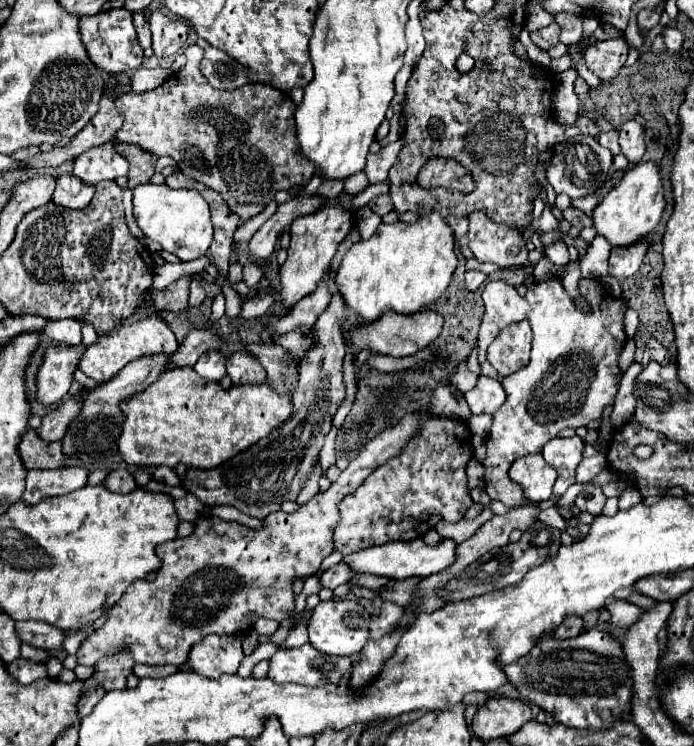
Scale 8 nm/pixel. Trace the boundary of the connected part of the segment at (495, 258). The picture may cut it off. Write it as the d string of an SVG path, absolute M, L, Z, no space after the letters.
M482 211L472 213L468 219L468 247L480 263L494 263L498 267L526 263L528 249L522 233L506 225L494 225Z

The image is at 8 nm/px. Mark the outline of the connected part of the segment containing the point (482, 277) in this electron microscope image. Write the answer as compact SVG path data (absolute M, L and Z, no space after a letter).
M466 271L464 277L466 277L468 291L476 291L486 281L486 273L482 273L482 271Z

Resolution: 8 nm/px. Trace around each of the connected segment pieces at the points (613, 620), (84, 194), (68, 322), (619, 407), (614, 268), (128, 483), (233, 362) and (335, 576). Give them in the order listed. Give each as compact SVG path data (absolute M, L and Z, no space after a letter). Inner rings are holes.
M614 599L606 605L606 611L610 613L610 625L614 627L630 627L634 621L638 621L638 615L642 615L642 609L636 605L630 605L624 599Z
M62 173L56 177L56 191L52 201L68 209L84 209L90 203L92 195L94 195L94 187L82 183L82 179L70 173Z
M58 319L58 321L50 321L44 327L44 335L60 345L74 347L80 343L80 335L82 335L80 327L82 323L76 319Z
M634 361L628 371L622 375L622 381L620 381L620 389L618 389L618 395L616 395L616 401L614 401L614 411L610 415L610 423L618 429L622 427L624 423L628 423L634 415L634 409L636 409L636 399L632 395L632 383L636 379L636 375L642 371L642 365L638 361Z
M648 239L638 241L630 247L614 247L608 259L608 271L614 279L626 279L632 277L644 259L644 253L648 249Z
M116 469L116 471L112 471L112 473L106 477L104 485L106 485L110 491L114 491L114 493L130 493L130 491L138 489L132 473L126 471L126 469Z
M244 351L234 353L226 361L226 369L228 369L228 375L234 385L262 385L262 383L266 383L264 367L258 363L256 357L246 355Z
M340 561L338 565L334 565L334 567L326 569L326 571L322 573L320 581L322 581L322 587L328 587L328 589L336 589L338 585L342 585L342 583L350 581L354 575L356 575L356 573L354 573L354 569L352 569L348 563Z

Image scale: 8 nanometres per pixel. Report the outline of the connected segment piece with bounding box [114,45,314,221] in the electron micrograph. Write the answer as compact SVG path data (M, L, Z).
M190 45L186 47L184 55L188 59L186 65L178 73L168 77L160 87L146 93L130 91L118 95L116 107L124 115L124 125L118 129L114 139L136 143L158 157L170 155L184 175L218 191L228 203L230 211L234 211L242 221L248 221L264 211L264 207L274 201L274 195L278 191L306 187L312 179L314 169L308 163L298 163L298 159L294 159L296 105L290 95L266 83L248 83L244 87L238 87L236 91L214 89L200 71L204 49L200 49L198 45Z

